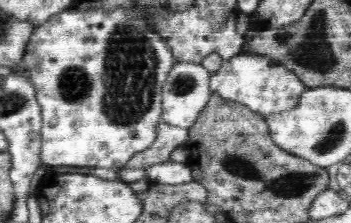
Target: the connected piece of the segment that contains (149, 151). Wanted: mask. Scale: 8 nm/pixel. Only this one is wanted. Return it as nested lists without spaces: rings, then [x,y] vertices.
[[[160,122],[158,132],[153,144],[144,151],[132,156],[121,169],[142,169],[170,161],[170,153],[178,146],[184,146],[189,138],[189,131],[171,124]]]

